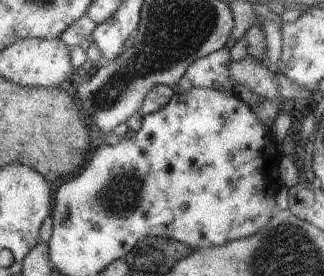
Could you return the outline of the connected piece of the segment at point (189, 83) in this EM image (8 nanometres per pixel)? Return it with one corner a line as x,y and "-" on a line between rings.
224,47
193,62
179,80
177,88
179,91
187,91
195,87
205,87
231,92
234,87
229,80
229,64
231,64
230,49

